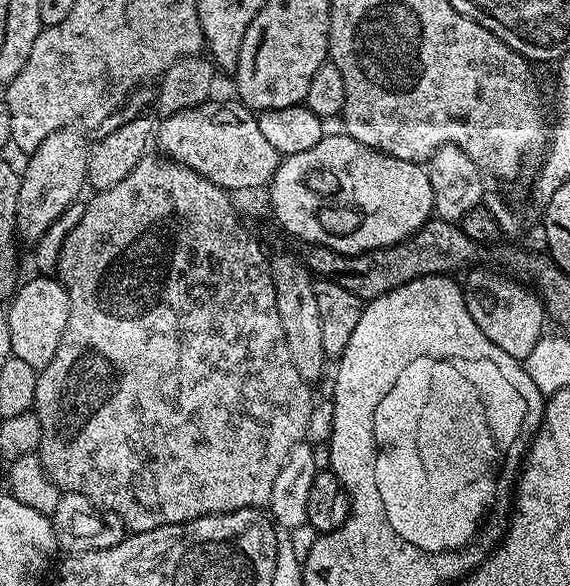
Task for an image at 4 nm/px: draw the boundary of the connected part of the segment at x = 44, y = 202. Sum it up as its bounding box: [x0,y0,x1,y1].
[17,128,89,244]

